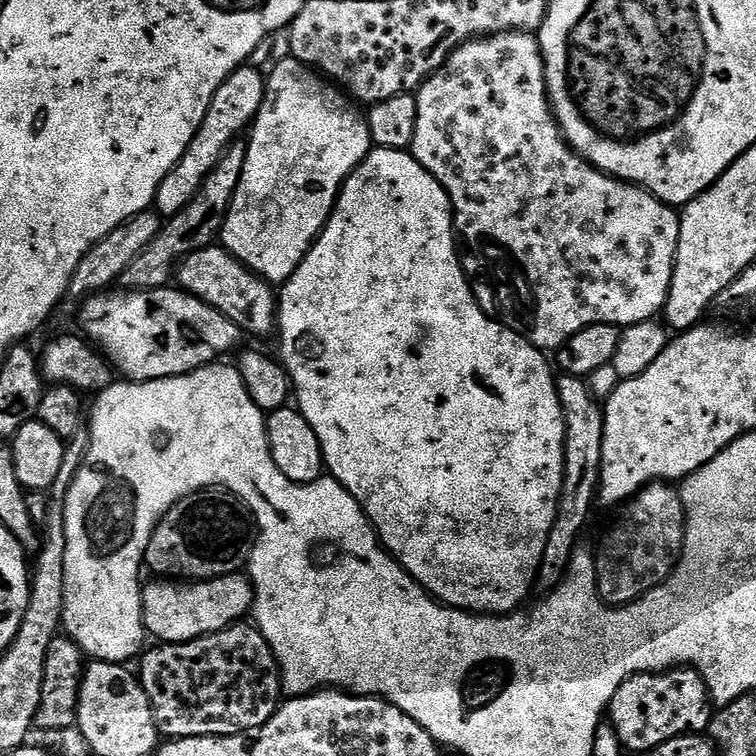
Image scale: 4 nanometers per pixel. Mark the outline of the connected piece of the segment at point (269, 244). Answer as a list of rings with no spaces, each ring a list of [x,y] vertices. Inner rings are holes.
[[[277,59],[267,73],[264,101],[260,107],[260,113],[257,114],[254,123],[251,125],[250,133],[252,132],[252,137],[247,137],[246,140],[248,145],[246,166],[242,174],[242,182],[238,184],[238,190],[234,196],[234,202],[230,206],[230,214],[224,223],[222,244],[235,260],[243,262],[251,272],[255,272],[257,276],[261,276],[273,286],[283,285],[284,281],[289,280],[294,274],[296,267],[304,261],[304,255],[311,250],[317,236],[326,226],[328,219],[332,217],[332,211],[336,209],[336,200],[340,197],[340,189],[344,187],[348,177],[360,167],[360,163],[364,161],[369,152],[373,151],[374,145],[370,138],[367,119],[361,113],[359,116],[352,109],[351,103],[353,104],[353,101],[335,83],[329,82],[321,73],[309,68],[307,64],[303,64],[300,60]]]

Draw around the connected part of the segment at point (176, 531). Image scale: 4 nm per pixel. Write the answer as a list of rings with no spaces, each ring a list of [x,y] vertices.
[[[208,490],[195,498],[185,498],[160,519],[160,525],[148,543],[144,555],[146,568],[160,578],[179,578],[184,582],[219,580],[222,576],[237,575],[247,565],[256,549],[258,529],[251,508],[238,497],[220,490]]]

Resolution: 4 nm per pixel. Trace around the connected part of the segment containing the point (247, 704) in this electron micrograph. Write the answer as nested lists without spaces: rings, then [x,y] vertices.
[[[255,623],[232,624],[220,632],[199,636],[197,640],[188,640],[184,644],[161,643],[156,647],[160,648],[149,647],[139,657],[138,679],[152,703],[161,737],[181,740],[195,736],[242,734],[264,725],[282,703],[280,667],[276,655]]]

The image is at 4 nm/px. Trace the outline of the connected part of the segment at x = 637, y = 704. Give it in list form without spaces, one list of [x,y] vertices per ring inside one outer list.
[[[681,666],[666,672],[639,672],[622,682],[610,705],[610,722],[629,753],[651,754],[670,738],[707,733],[713,711],[704,679],[693,668]]]

